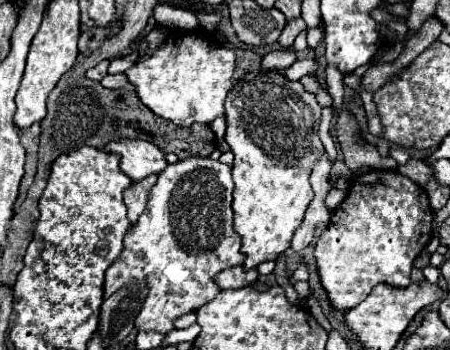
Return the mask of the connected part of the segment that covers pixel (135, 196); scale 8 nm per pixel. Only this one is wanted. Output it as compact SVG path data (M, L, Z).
M148 176L140 182L132 182L132 186L124 192L124 204L128 208L128 220L134 224L140 216L140 212L144 212L146 208L146 198L148 198L148 192L152 188L152 184L156 182L156 176Z

